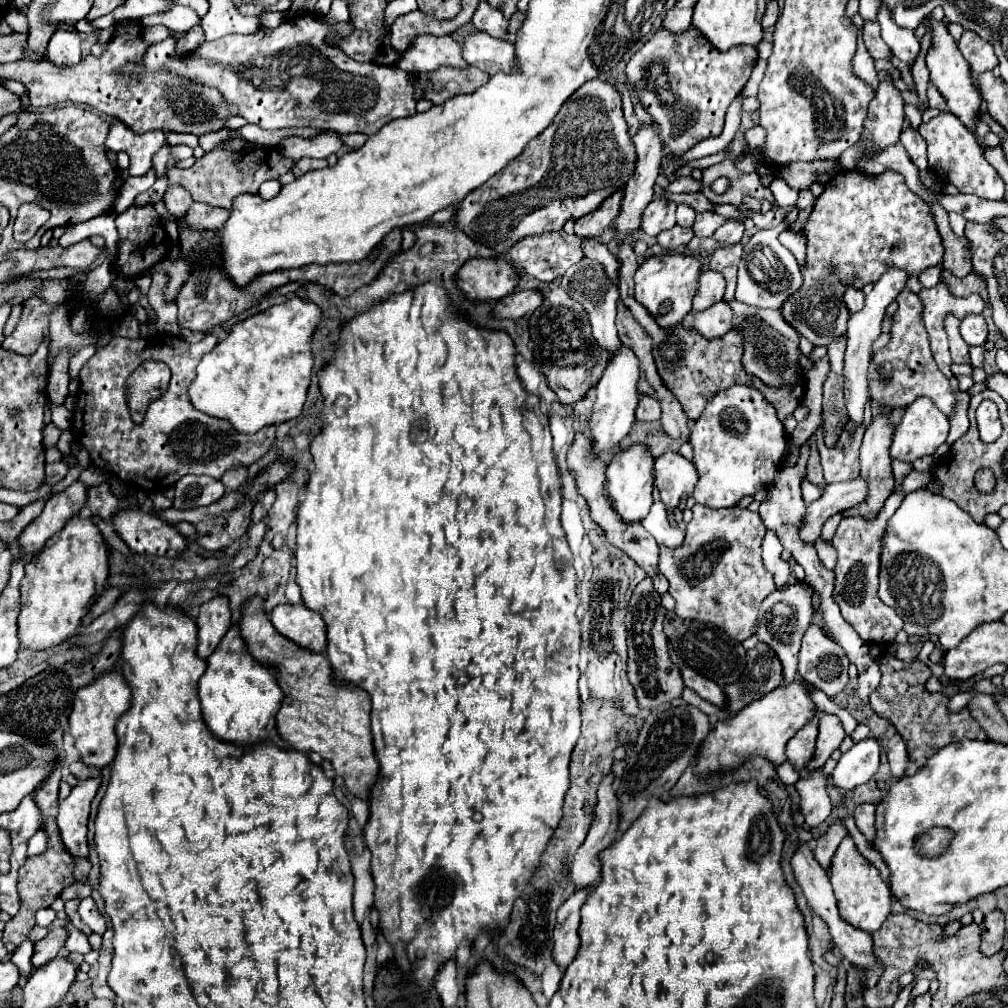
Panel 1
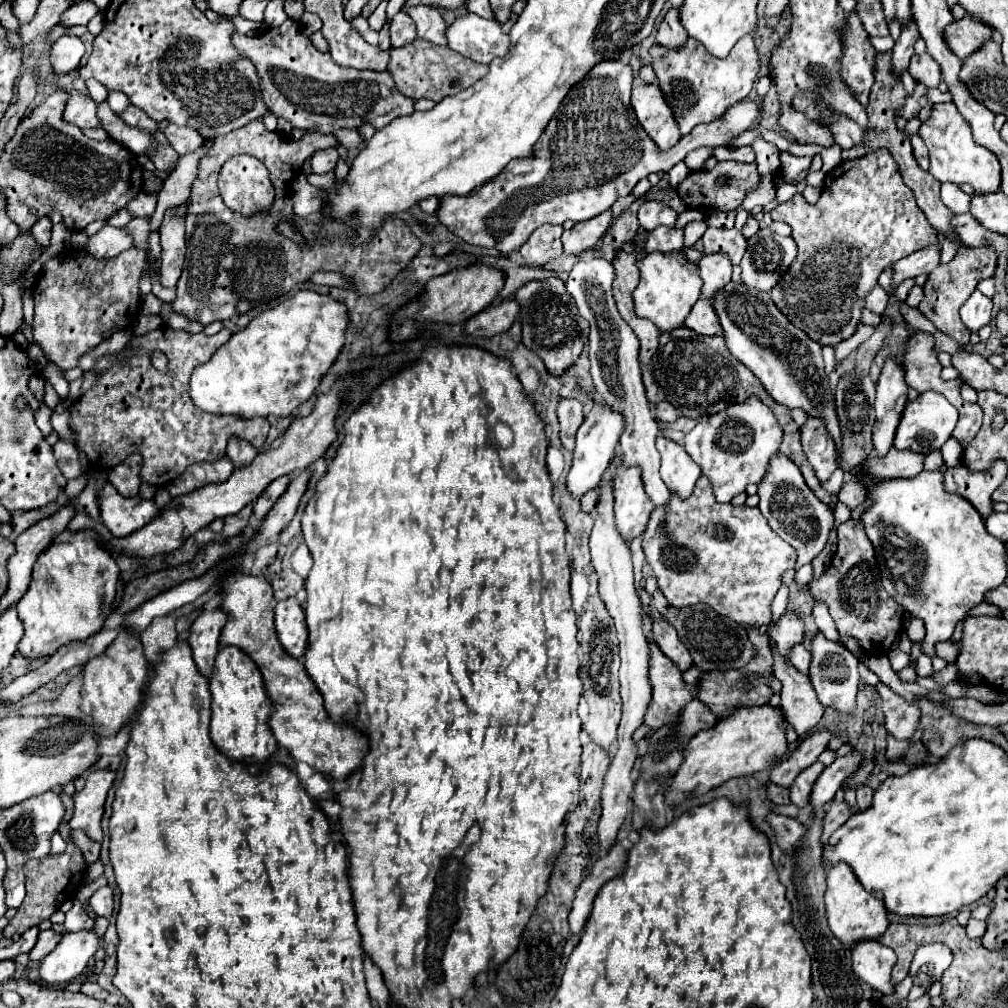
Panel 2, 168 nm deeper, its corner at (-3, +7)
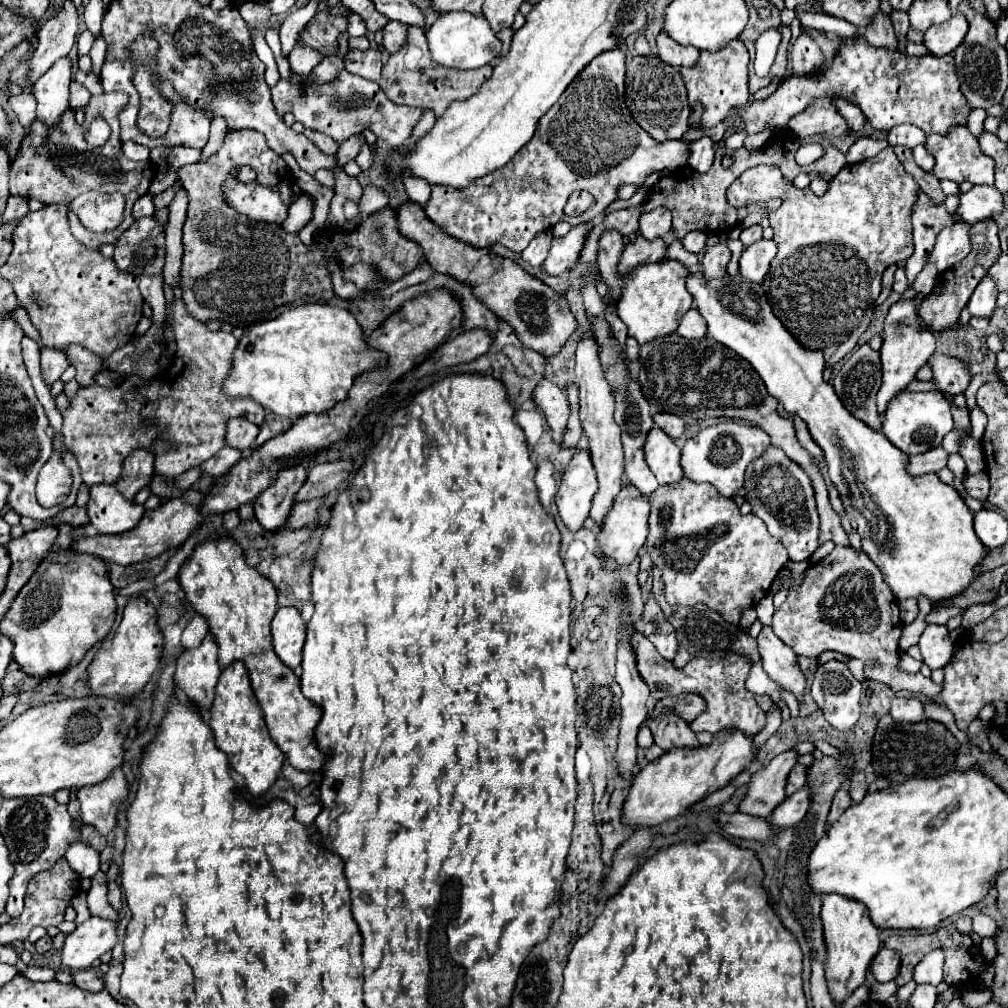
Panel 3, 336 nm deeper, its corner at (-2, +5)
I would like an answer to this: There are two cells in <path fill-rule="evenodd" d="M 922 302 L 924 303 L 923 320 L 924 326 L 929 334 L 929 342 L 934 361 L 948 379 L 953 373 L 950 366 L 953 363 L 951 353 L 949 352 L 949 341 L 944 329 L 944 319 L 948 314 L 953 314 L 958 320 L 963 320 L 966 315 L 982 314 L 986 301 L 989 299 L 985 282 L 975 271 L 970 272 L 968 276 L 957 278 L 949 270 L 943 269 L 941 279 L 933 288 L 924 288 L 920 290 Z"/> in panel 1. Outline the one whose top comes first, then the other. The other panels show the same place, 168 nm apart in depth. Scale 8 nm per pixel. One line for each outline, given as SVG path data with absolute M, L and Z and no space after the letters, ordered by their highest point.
M943 269L941 279L948 284L954 296L967 297L971 294L979 294L985 301L989 299L984 279L975 271L970 272L966 277L957 278L949 270Z
M942 279L933 288L922 287L919 295L924 303L924 326L929 334L934 361L939 371L950 379L953 375L950 371L953 362L944 329L944 319L948 314L953 314L961 321L966 315L982 314L986 301L979 294L971 294L967 297L954 296L948 284Z

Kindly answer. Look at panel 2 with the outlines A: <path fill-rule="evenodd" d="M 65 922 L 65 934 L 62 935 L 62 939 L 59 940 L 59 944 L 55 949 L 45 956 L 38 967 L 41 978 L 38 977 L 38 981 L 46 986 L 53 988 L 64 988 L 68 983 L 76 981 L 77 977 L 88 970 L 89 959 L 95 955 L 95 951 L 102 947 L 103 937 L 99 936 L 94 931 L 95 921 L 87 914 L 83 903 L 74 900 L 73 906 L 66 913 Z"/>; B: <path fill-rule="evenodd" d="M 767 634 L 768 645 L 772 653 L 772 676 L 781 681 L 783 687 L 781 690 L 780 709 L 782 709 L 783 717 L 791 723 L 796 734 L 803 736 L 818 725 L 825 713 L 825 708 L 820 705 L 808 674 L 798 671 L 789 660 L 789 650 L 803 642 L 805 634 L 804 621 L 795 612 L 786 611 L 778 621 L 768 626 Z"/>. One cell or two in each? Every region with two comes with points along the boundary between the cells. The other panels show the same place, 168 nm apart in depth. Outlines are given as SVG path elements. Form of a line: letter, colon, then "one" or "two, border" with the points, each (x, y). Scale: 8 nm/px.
A: two, border (93, 929), (79, 929), (66, 932)
B: two, border (768, 638), (773, 642), (777, 651), (788, 660)

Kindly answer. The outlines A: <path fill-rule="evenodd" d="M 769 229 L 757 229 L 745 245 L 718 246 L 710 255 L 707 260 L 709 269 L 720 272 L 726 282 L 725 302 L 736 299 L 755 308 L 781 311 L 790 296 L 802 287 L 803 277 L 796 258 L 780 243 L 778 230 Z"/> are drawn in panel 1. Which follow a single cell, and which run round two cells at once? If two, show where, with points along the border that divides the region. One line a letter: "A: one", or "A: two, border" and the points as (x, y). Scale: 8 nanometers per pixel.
A: two, border (743, 245), (741, 258), (736, 266), (736, 285), (734, 288), (734, 296), (736, 298)

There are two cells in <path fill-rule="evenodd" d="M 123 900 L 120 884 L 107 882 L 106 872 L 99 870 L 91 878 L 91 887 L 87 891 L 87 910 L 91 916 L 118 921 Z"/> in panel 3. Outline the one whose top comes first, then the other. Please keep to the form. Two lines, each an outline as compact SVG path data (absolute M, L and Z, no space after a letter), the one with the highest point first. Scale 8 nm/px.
M99 870L91 878L91 887L87 891L87 910L91 916L98 916L106 920L120 919L120 912L110 906L107 898L107 877L106 872Z
M110 881L107 882L107 887L108 887L107 891L108 902L110 902L110 906L112 906L112 908L115 909L116 912L119 912L124 900L121 886L116 881Z

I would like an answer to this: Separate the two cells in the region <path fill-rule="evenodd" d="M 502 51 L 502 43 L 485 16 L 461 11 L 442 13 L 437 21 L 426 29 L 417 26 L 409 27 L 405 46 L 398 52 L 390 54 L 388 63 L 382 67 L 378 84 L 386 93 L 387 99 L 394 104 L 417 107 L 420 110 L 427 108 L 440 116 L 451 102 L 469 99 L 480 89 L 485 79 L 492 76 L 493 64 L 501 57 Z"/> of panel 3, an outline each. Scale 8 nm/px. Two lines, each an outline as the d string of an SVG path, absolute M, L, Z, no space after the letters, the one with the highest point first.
M450 11L440 14L437 21L425 29L430 55L439 66L453 70L477 70L494 64L503 51L502 43L485 16Z
M411 26L407 32L406 44L390 57L381 70L380 88L386 93L387 99L394 104L417 107L420 110L434 111L437 116L443 115L451 102L460 102L474 95L492 76L493 64L477 70L453 70L439 66L432 60L423 27Z

